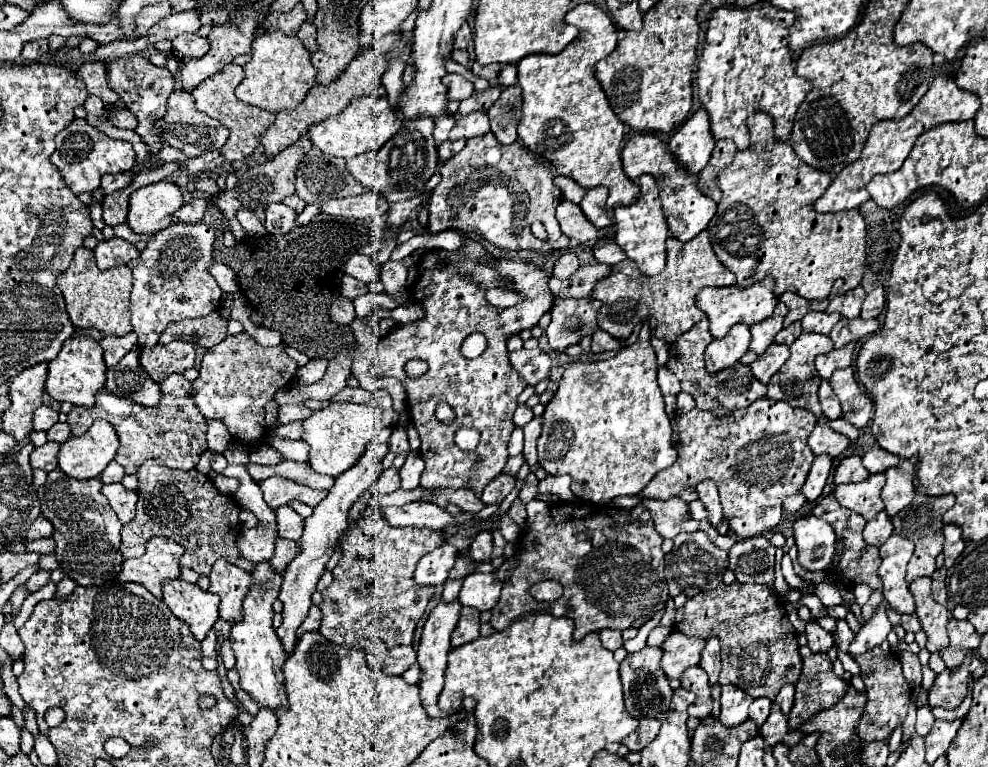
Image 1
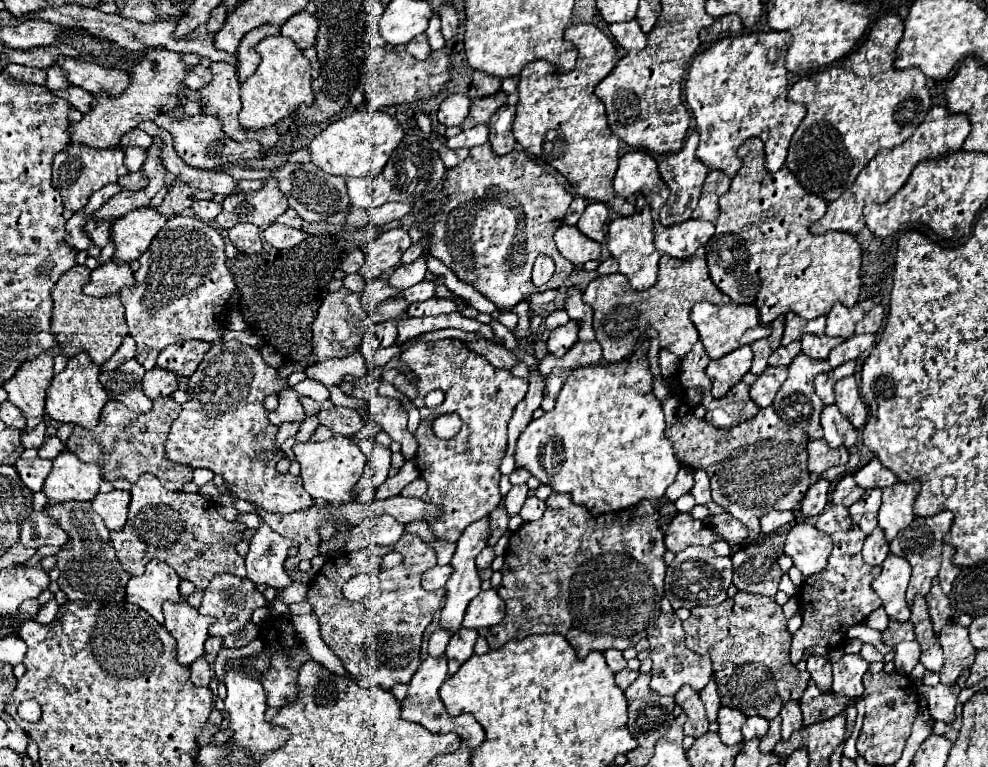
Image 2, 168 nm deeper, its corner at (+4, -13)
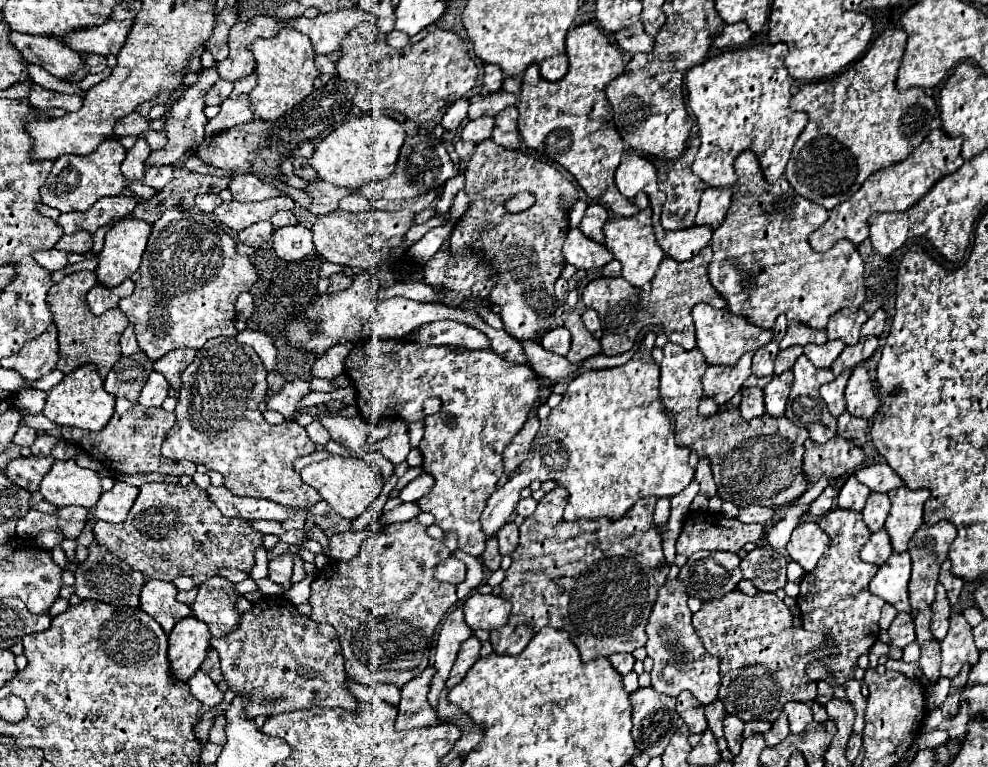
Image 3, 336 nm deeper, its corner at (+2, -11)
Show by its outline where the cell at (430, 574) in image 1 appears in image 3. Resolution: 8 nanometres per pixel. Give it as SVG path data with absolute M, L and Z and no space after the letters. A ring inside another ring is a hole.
M446 558L444 562L440 562L436 568L434 568L434 578L438 582L448 582L448 584L460 584L466 576L466 566L464 562L456 560L456 558Z

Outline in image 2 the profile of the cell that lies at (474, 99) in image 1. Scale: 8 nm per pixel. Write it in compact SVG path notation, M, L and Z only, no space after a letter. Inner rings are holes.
M496 92L496 94L492 94L492 96L474 100L468 118L462 122L462 128L472 128L472 126L476 126L476 124L488 124L490 116L492 116L500 106L504 106L506 100L508 100L508 96L506 96L504 92Z

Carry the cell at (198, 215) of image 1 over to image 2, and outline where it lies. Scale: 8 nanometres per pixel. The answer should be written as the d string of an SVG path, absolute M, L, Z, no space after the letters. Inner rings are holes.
M196 200L194 204L192 204L192 210L194 210L194 214L200 218L200 220L214 220L218 214L220 214L220 210L222 210L222 206L220 204L216 204L214 200Z

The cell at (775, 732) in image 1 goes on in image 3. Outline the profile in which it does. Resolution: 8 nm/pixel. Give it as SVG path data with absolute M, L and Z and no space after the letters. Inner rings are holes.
M782 712L782 714L778 716L778 720L772 724L772 728L764 734L764 740L766 740L768 746L776 746L776 744L782 742L788 734L790 734L790 730L788 730L788 718L786 718L786 714Z

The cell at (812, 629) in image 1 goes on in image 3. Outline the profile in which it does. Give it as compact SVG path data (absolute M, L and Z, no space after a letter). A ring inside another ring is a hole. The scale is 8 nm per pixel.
M818 680L816 682L818 684L818 696L816 696L816 700L818 700L818 704L826 704L830 698L832 698L832 684L830 684L830 680Z

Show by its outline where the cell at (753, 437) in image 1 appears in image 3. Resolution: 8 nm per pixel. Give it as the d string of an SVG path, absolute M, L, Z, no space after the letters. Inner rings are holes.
M672 342L664 346L664 360L660 364L660 398L674 418L676 442L688 446L698 456L710 458L718 496L722 500L730 500L738 508L750 504L766 508L792 504L810 484L802 472L808 430L790 424L784 416L772 418L770 414L764 414L752 420L742 420L742 416L736 414L736 408L714 416L700 416L698 398L706 368L708 364L698 348L684 350Z

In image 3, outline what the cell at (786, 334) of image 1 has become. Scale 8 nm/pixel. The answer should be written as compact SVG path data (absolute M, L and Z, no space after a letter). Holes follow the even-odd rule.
M790 346L786 350L780 350L776 360L774 360L774 364L776 364L774 374L782 374L784 370L790 370L800 354L802 354L802 346Z

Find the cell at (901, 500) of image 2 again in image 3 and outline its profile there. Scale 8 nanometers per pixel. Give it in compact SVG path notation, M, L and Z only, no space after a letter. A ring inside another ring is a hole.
M900 486L896 490L890 490L888 498L892 502L892 508L886 518L884 528L890 534L892 548L896 552L904 552L910 536L924 522L922 510L924 510L924 502L930 498L930 490L926 488L910 490L906 486Z

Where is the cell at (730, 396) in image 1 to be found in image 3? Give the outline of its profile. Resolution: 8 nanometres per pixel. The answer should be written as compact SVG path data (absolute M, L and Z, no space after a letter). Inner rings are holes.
M742 388L742 402L738 408L740 408L740 414L744 420L752 420L756 416L762 416L766 412L762 388Z

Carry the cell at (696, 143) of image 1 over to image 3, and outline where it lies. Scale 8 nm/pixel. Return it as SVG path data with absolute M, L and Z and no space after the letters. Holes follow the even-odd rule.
M694 136L680 158L668 160L664 166L658 168L658 186L666 194L666 202L664 202L664 210L662 210L662 226L664 226L664 230L682 230L682 228L690 228L694 224L694 216L698 212L700 196L708 188L708 184L702 182L690 170L690 164L694 162L698 148L700 148L700 138Z

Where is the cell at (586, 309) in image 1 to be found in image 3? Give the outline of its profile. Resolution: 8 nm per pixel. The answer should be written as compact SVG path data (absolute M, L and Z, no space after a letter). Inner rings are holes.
M552 328L550 332L544 334L542 346L554 354L566 356L570 350L570 332L566 328Z

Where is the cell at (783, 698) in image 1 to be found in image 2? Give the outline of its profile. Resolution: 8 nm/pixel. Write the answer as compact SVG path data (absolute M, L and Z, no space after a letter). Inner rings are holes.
M786 702L782 706L782 738L790 738L792 732L802 728L802 712L798 702Z

